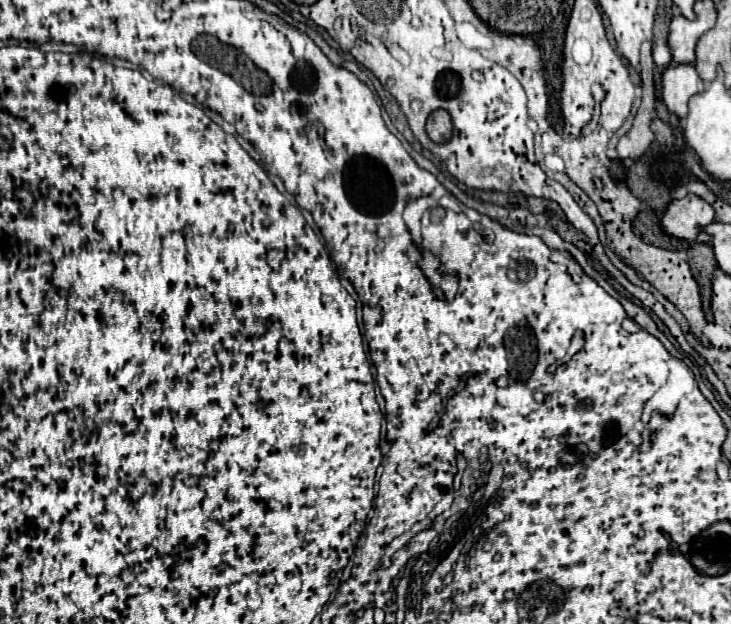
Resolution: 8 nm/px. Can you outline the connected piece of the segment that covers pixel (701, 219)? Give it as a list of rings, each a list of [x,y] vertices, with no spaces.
[[[691,194],[683,200],[673,200],[663,216],[663,230],[671,236],[695,242],[697,234],[715,220],[715,210],[703,198]]]

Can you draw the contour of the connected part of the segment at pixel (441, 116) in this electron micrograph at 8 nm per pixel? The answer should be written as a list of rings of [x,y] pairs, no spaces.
[[[435,110],[431,112],[431,116],[427,118],[427,134],[433,142],[445,142],[451,138],[453,132],[453,124],[451,124],[451,116],[447,110]]]

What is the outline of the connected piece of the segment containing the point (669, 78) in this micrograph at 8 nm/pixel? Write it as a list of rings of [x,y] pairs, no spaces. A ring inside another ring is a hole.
[[[673,64],[663,74],[663,100],[669,112],[679,118],[687,116],[687,102],[693,94],[701,92],[705,82],[699,78],[693,64]]]

